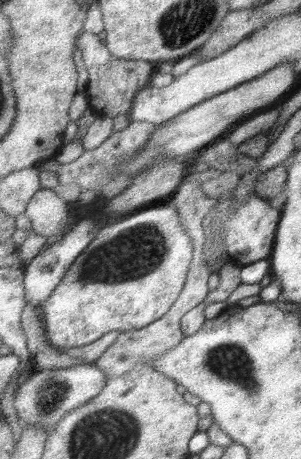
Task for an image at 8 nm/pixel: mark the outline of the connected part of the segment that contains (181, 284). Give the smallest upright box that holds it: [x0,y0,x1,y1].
[41,193,195,349]

